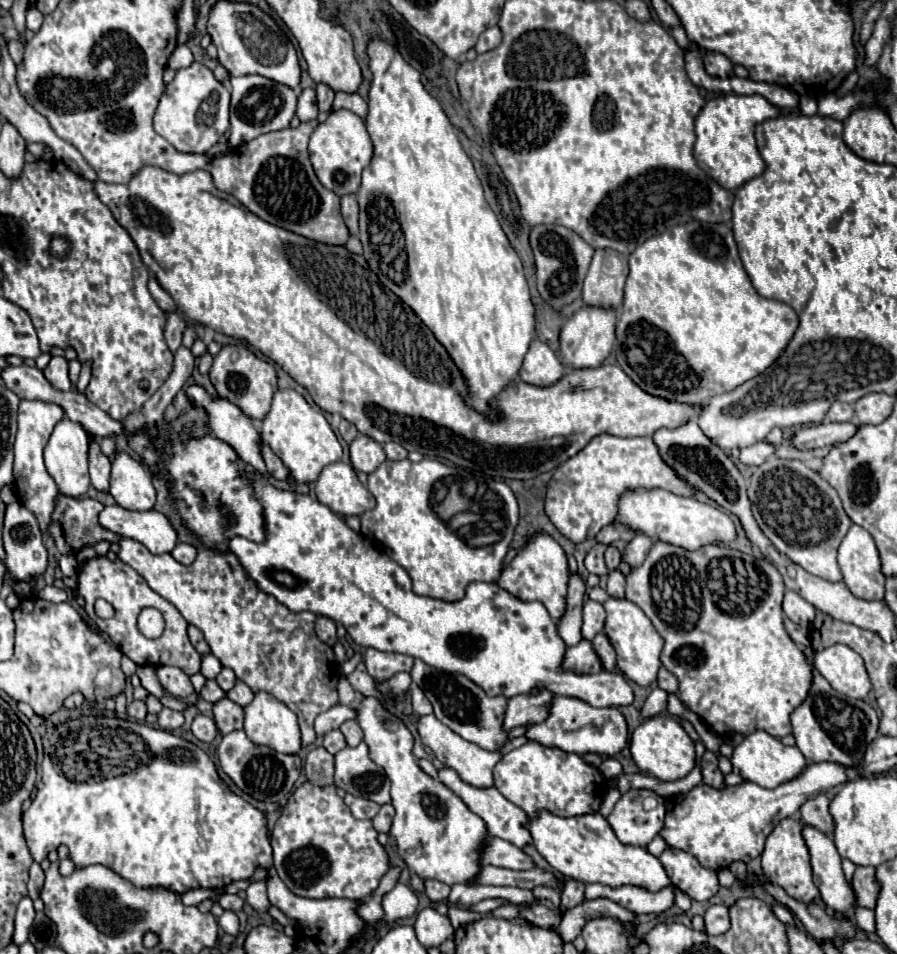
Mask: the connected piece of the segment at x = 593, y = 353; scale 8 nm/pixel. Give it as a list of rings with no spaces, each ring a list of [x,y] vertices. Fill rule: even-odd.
[[[584,306],[576,314],[572,314],[560,330],[560,352],[566,364],[574,368],[598,368],[610,354],[614,346],[614,330],[616,330],[616,310],[602,306]]]

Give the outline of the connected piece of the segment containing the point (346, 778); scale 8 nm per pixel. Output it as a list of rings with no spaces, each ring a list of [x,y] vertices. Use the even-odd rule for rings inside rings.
[[[364,742],[356,748],[346,746],[336,754],[334,784],[376,804],[390,802],[390,780],[386,778],[384,770],[370,758],[368,746]]]

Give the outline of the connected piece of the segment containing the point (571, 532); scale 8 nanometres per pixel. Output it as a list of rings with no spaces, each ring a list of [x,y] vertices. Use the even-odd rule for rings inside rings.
[[[600,434],[592,438],[576,456],[558,466],[548,482],[546,514],[568,540],[584,542],[594,538],[604,526],[612,524],[616,520],[620,496],[638,488],[662,488],[678,496],[694,496],[698,492],[690,484],[684,484],[684,480],[680,480],[680,476],[676,476],[676,472],[664,464],[652,438],[620,438]]]

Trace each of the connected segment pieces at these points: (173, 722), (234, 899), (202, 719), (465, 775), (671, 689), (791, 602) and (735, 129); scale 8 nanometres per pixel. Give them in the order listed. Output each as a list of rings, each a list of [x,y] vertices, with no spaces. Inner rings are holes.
[[[164,708],[164,710],[158,714],[158,724],[160,724],[160,728],[164,728],[164,730],[176,730],[176,728],[180,728],[180,726],[184,724],[184,716],[182,716],[182,712]]]
[[[222,894],[222,896],[218,898],[218,904],[220,904],[224,910],[238,912],[238,910],[242,910],[244,900],[242,900],[240,896],[236,896],[236,894]]]
[[[198,714],[192,722],[192,734],[200,740],[200,742],[212,742],[218,736],[218,728],[214,724],[212,718]]]
[[[422,716],[418,720],[418,732],[422,736],[422,742],[424,746],[430,746],[434,756],[448,768],[456,770],[456,774],[466,782],[466,784],[472,784],[474,788],[492,788],[494,786],[494,776],[492,776],[492,770],[496,766],[496,762],[502,758],[502,756],[510,750],[519,748],[528,742],[525,736],[520,736],[510,740],[501,751],[490,752],[480,748],[478,744],[472,744],[460,736],[456,736],[456,732],[452,732],[448,726],[444,726],[440,720],[436,720],[436,716]]]
[[[660,668],[660,672],[658,672],[658,686],[662,690],[666,690],[668,694],[678,694],[678,680],[666,668]]]
[[[788,590],[788,592],[784,594],[782,610],[784,610],[784,614],[786,614],[792,622],[796,622],[796,624],[800,624],[800,626],[808,626],[808,624],[812,624],[814,618],[816,618],[816,608],[814,608],[812,604],[808,604],[798,592],[792,592],[792,590]]]
[[[724,94],[712,98],[696,118],[694,158],[698,166],[726,190],[736,190],[744,182],[752,180],[752,176],[760,176],[760,172],[764,172],[764,160],[760,160],[754,128],[768,118],[776,118],[778,114],[780,112],[774,104],[756,94]]]

